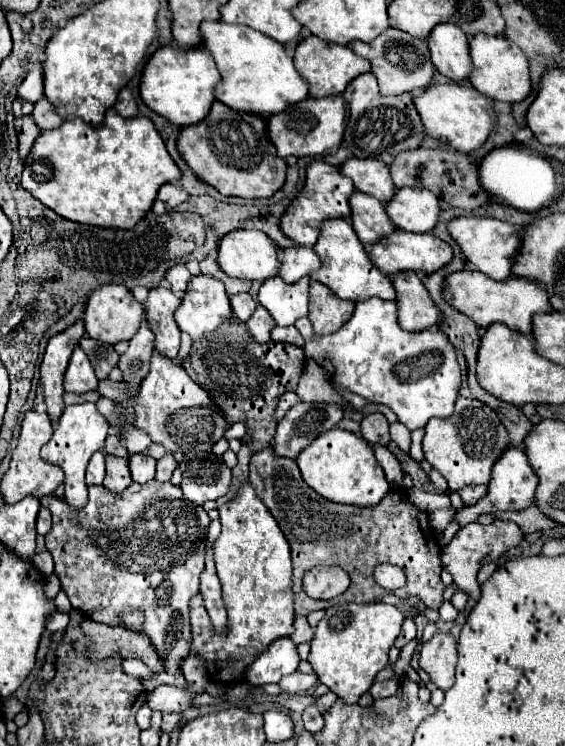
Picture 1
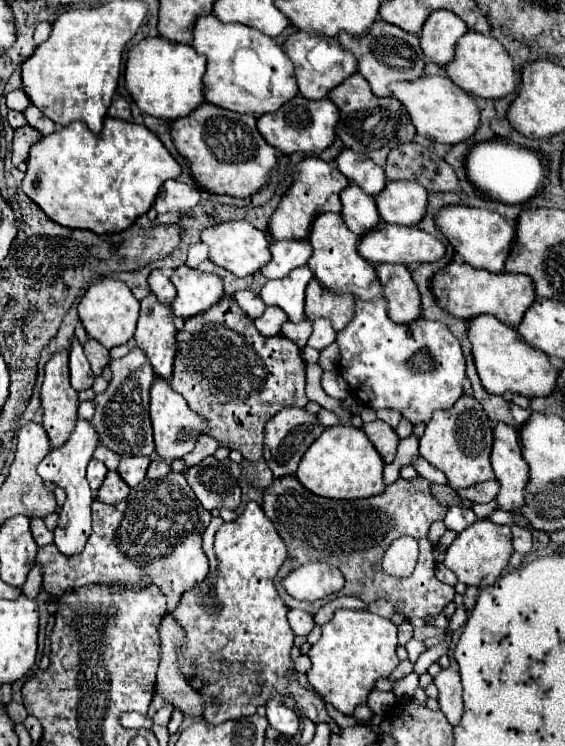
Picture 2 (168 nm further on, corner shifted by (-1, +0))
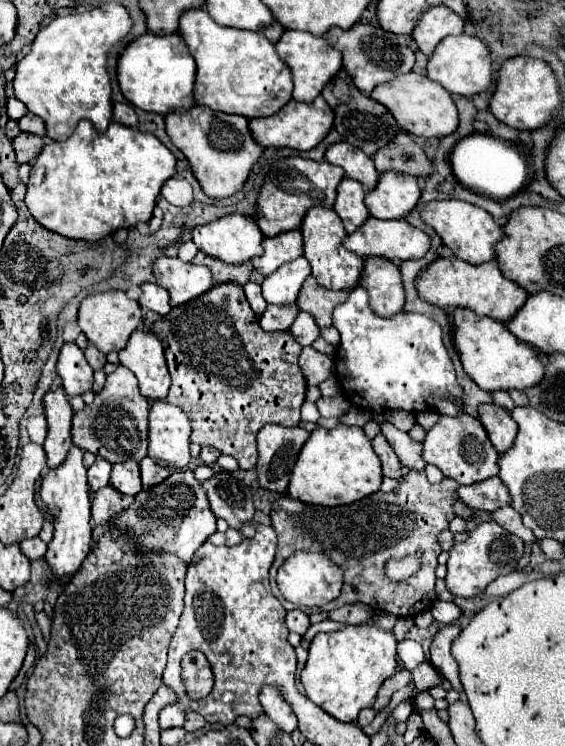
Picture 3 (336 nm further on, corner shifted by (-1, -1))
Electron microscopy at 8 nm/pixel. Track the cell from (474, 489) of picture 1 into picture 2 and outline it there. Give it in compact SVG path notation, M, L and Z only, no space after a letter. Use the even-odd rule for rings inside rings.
M490 479L486 483L478 483L474 487L466 487L462 491L456 491L462 499L468 499L472 503L488 503L492 501L500 491L500 483L496 479Z

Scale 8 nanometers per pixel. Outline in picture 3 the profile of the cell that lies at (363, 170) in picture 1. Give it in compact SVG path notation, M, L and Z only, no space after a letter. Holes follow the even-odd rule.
M338 142L332 144L326 150L326 160L334 166L340 166L348 178L358 180L366 190L372 190L378 184L378 170L374 168L372 158L368 158L362 150L346 144L346 142Z

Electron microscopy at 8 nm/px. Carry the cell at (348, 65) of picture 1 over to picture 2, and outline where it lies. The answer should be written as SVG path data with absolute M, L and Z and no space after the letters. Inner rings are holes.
M294 31L284 43L284 51L296 67L298 91L306 99L324 99L338 83L342 83L348 75L356 73L354 55L350 51L346 51L344 47L340 47L336 37L320 37L316 33Z

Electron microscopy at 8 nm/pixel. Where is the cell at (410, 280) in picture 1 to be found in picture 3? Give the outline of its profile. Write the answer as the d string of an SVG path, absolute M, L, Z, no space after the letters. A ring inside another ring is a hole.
M370 256L364 260L362 288L370 294L370 308L382 316L392 318L404 310L406 294L400 268L392 260Z

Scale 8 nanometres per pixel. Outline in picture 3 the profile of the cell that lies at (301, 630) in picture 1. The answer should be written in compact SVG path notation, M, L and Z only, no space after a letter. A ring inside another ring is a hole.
M292 610L292 612L286 614L286 628L290 632L296 632L296 634L302 636L308 630L308 626L310 626L310 622L308 622L308 616L304 612Z

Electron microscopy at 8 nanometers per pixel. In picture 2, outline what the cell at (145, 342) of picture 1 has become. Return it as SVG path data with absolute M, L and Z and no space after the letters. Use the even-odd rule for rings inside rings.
M132 349L122 359L114 359L110 363L110 369L112 369L112 379L108 383L108 389L94 397L96 411L90 423L98 433L98 441L110 451L118 453L120 457L126 455L150 457L154 453L154 439L152 439L148 403L150 403L150 385L154 381L154 371L140 349Z

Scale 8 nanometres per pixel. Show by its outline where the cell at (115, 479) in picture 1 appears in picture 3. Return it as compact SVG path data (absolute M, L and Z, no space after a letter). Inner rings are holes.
M110 484L104 486L102 490L94 492L94 498L92 498L94 524L102 524L102 520L110 520L110 516L114 516L114 512L122 512L122 508L128 508L130 500L134 500L134 498L118 492Z

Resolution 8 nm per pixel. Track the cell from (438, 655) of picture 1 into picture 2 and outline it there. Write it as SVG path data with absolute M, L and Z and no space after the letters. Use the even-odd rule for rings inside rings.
M452 667L442 669L436 677L434 683L440 691L440 705L442 713L446 715L448 723L454 725L462 717L464 703L462 703L462 685L460 685L460 675Z

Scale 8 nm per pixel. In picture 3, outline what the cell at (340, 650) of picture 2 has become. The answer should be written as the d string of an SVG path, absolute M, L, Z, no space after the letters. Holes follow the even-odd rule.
M348 624L342 630L334 630L334 632L320 632L314 636L310 650L308 650L308 662L302 670L302 684L306 688L306 696L318 704L322 710L326 710L330 716L334 716L340 722L356 722L358 712L362 708L368 708L374 704L378 690L382 686L382 682L390 676L396 674L396 638L374 626L374 624Z

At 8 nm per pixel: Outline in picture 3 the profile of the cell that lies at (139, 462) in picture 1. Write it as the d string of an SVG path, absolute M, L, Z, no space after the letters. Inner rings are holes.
M126 460L126 462L118 462L112 466L112 476L110 476L110 486L114 486L116 490L124 492L124 494L138 494L142 490L142 482L140 482L140 466L134 460Z

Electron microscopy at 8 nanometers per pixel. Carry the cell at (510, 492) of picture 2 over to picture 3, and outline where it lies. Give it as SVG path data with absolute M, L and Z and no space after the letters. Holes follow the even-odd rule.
M484 404L480 410L480 422L484 424L490 442L494 444L498 454L508 452L516 440L516 422L508 412L498 408L496 404Z

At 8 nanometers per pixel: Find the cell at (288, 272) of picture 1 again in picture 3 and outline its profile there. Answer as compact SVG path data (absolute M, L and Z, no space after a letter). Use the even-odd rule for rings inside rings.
M300 230L284 232L282 236L274 236L274 238L264 238L262 246L264 246L264 254L252 260L254 270L258 270L262 276L270 276L282 264L304 256L304 240Z

